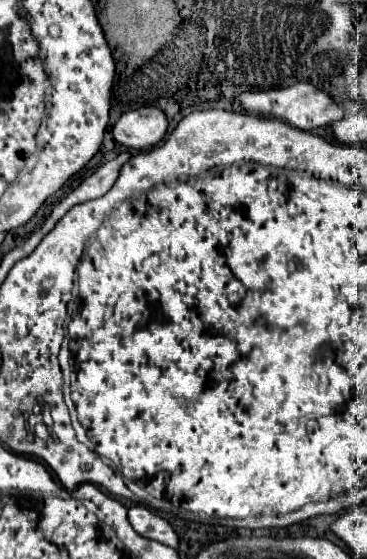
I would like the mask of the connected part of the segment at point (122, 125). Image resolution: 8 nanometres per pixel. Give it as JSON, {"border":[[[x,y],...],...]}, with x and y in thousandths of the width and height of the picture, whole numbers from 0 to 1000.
{"border":[[[384,191],[335,202],[308,227],[308,245],[362,270],[411,267],[450,245],[450,238],[455,209],[439,202],[439,195],[417,191]]]}

